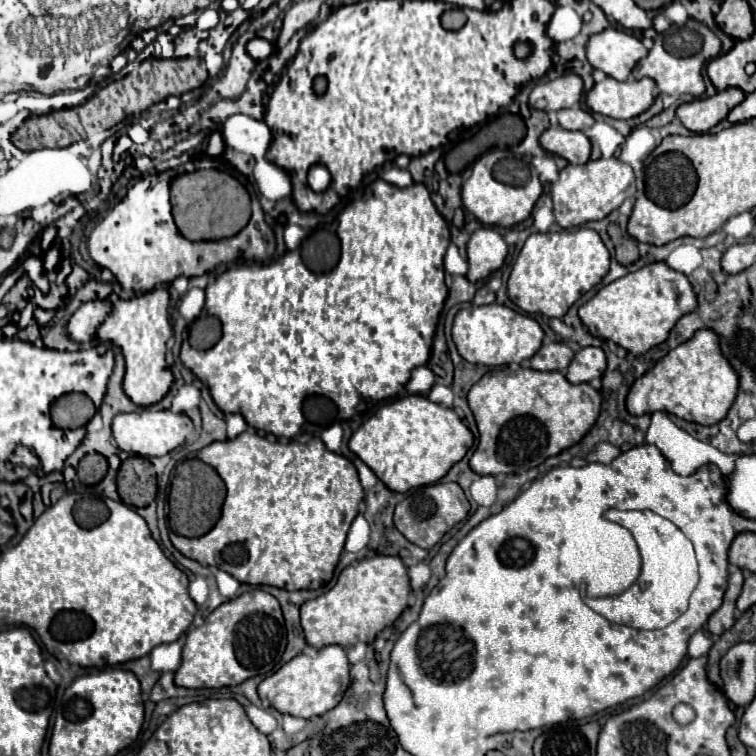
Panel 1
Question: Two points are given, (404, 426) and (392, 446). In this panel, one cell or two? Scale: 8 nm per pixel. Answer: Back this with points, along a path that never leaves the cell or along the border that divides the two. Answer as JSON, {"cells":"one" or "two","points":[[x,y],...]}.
{"cells":"one","points":[[400,438]]}

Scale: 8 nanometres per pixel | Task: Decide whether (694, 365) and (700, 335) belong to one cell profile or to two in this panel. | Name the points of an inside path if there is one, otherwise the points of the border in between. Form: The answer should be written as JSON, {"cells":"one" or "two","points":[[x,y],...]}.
{"cells":"one","points":[[693,351]]}

